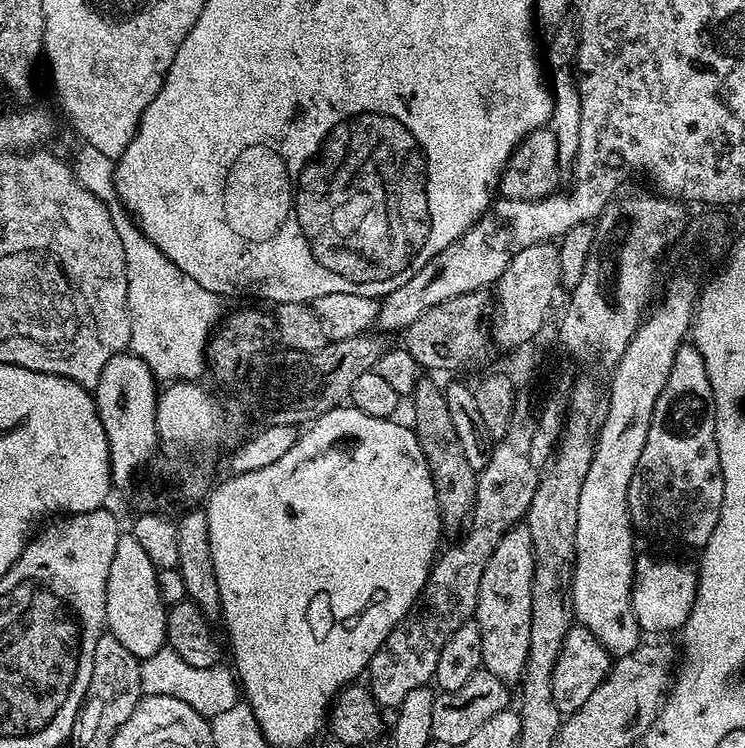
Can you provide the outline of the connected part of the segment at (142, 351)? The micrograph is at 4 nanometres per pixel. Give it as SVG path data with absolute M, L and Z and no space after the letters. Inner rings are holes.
M84 144L77 154L76 161L71 161L72 173L78 182L90 190L96 198L108 207L114 222L114 230L118 230L118 238L122 238L122 250L126 254L126 286L128 287L128 313L132 319L132 355L142 358L151 368L153 376L160 382L196 382L206 372L206 353L209 339L221 319L221 297L215 296L206 286L194 282L190 274L186 274L170 262L166 254L140 229L131 212L120 203L116 195L116 166L113 157L94 150L94 146Z

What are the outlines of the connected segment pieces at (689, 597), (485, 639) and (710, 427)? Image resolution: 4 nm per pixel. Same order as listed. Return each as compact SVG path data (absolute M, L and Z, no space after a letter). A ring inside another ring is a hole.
M640 560L634 564L632 605L641 629L648 632L672 632L684 627L694 606L698 572L688 564L675 564L672 560Z
M527 523L511 528L494 546L478 590L475 622L482 630L482 667L505 682L519 681L530 650L530 610L534 586L534 550Z
M685 342L674 358L670 378L666 378L666 386L662 386L662 394L658 394L658 402L650 418L650 434L646 434L642 458L638 458L636 473L628 487L628 514L637 533L649 532L660 540L669 540L672 544L693 544L696 550L702 550L706 542L710 542L714 526L718 526L723 497L724 479L716 441L716 403L712 397L710 378L700 351L695 344Z

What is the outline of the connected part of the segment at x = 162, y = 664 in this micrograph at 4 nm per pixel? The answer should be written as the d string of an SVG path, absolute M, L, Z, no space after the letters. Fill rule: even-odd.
M165 647L158 654L141 660L140 673L142 682L140 691L144 696L169 696L178 698L178 702L186 702L198 714L205 718L211 718L230 710L241 699L242 688L238 683L238 677L231 667L217 666L215 668L199 668L190 666L172 648Z

